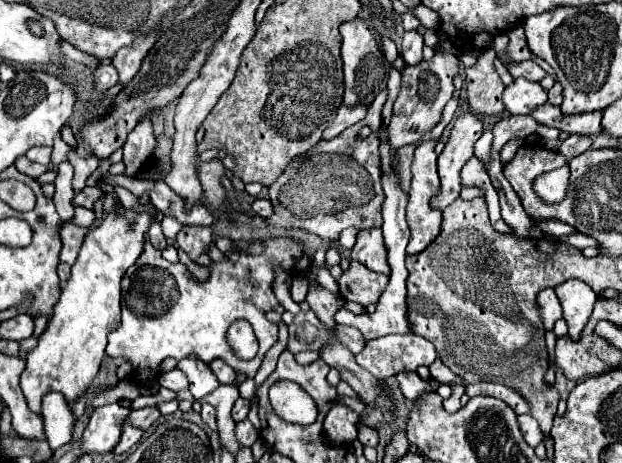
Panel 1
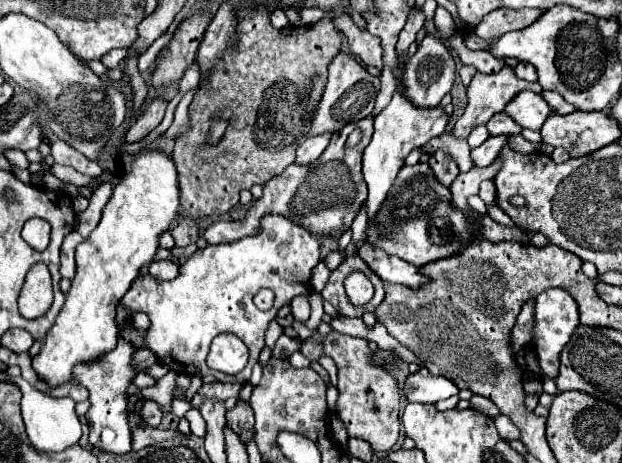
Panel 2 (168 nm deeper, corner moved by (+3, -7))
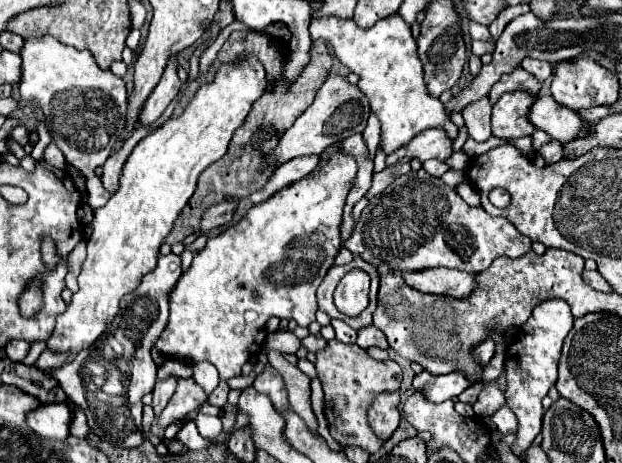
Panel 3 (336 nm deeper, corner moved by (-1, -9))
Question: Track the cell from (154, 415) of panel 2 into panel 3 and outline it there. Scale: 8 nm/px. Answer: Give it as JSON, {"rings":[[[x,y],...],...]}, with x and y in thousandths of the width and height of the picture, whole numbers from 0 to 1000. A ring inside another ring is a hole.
{"rings":[[[281,812],[249,825],[249,838],[246,838],[246,886],[249,886],[249,898],[256,898],[259,886],[268,877],[272,860],[278,855],[281,834],[285,834],[285,816]]]}

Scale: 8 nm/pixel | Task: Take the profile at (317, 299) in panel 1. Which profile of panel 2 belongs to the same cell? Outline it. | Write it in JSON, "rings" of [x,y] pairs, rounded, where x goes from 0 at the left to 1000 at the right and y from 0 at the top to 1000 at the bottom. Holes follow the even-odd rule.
{"rings":[[[503,713],[500,730],[484,747],[484,760],[490,773],[497,773],[500,782],[513,782],[513,773],[523,769],[523,756],[519,756],[519,726],[513,721],[513,713]]]}

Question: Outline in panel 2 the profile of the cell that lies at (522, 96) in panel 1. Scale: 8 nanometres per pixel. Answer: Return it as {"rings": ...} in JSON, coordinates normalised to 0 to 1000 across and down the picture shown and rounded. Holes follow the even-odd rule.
{"rings":[[[841,194],[831,203],[815,229],[812,246],[822,251],[838,276],[867,281],[883,246],[889,246],[886,229],[876,220],[870,203],[860,203],[854,194]]]}

